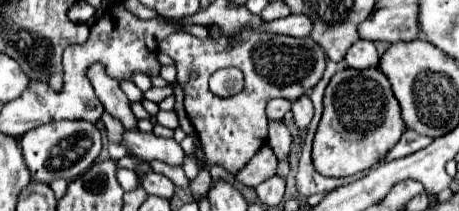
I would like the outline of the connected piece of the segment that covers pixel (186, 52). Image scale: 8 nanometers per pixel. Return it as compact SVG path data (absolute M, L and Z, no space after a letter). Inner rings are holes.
M254 31L240 33L234 39L222 35L218 41L212 41L210 37L202 41L190 33L172 33L160 41L160 53L166 53L176 61L178 83L184 85L184 109L202 143L206 169L220 165L232 175L238 175L238 171L266 143L266 103L274 97L296 101L302 95L308 95L326 69L326 55L310 37L296 39ZM222 67L236 67L244 73L244 89L232 99L220 99L208 89L210 75ZM190 73L196 73L200 81L190 81Z

